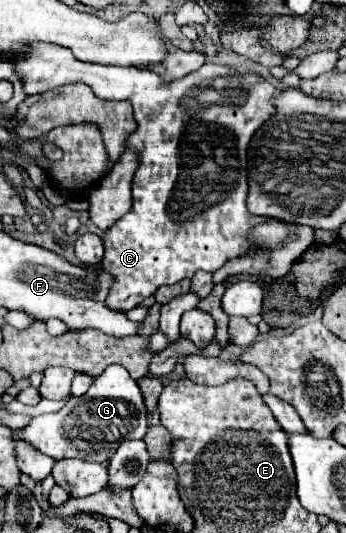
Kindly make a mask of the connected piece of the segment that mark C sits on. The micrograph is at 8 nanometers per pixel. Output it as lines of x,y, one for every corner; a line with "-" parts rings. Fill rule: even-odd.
34,46
34,50
30,54
16,54
16,66
18,66
18,72
22,72
22,80
24,80
24,90
26,94
42,94
46,90
52,90
52,88
58,88
58,86
64,86
64,84
70,84
70,82
84,82
88,84
94,94
102,100
114,100
114,102
130,102
132,108
134,108
134,118
138,122
138,128
134,134
130,134
128,138
128,148
136,150
140,154
140,166
134,174
134,180
132,180
132,210
122,216
106,234
104,234
104,260
102,260
102,266
106,270
110,270
116,278
114,286
110,288
110,294
106,298
106,304
114,310
130,310
134,306
138,306
144,298
148,298
150,294
154,294
160,286
164,284
176,284
184,278
192,278
194,272
198,270
206,270
206,272
216,272
226,260
234,258
234,256
242,256
248,252
248,242
246,242
246,234
250,232
252,226
264,222
266,218
260,218
260,216
254,216
248,212
246,208
246,196
248,196
248,158
246,158
246,152
248,152
248,144
254,136
254,130
258,130
266,120
270,120
272,114
276,114
274,110
274,104
272,104
272,98
274,98
274,86
268,84
268,82
256,82
256,84
246,84
246,78
244,74
240,72
234,72
234,70
228,70
228,68
220,68
220,66
214,66
214,74
206,74
202,70
196,70
184,78
176,78
172,82
164,82
164,78
152,70
140,70
140,68
122,68
122,66
104,66
104,64
90,64
90,62
82,62
78,58
74,58
74,54
70,54
70,50
62,50
60,46

